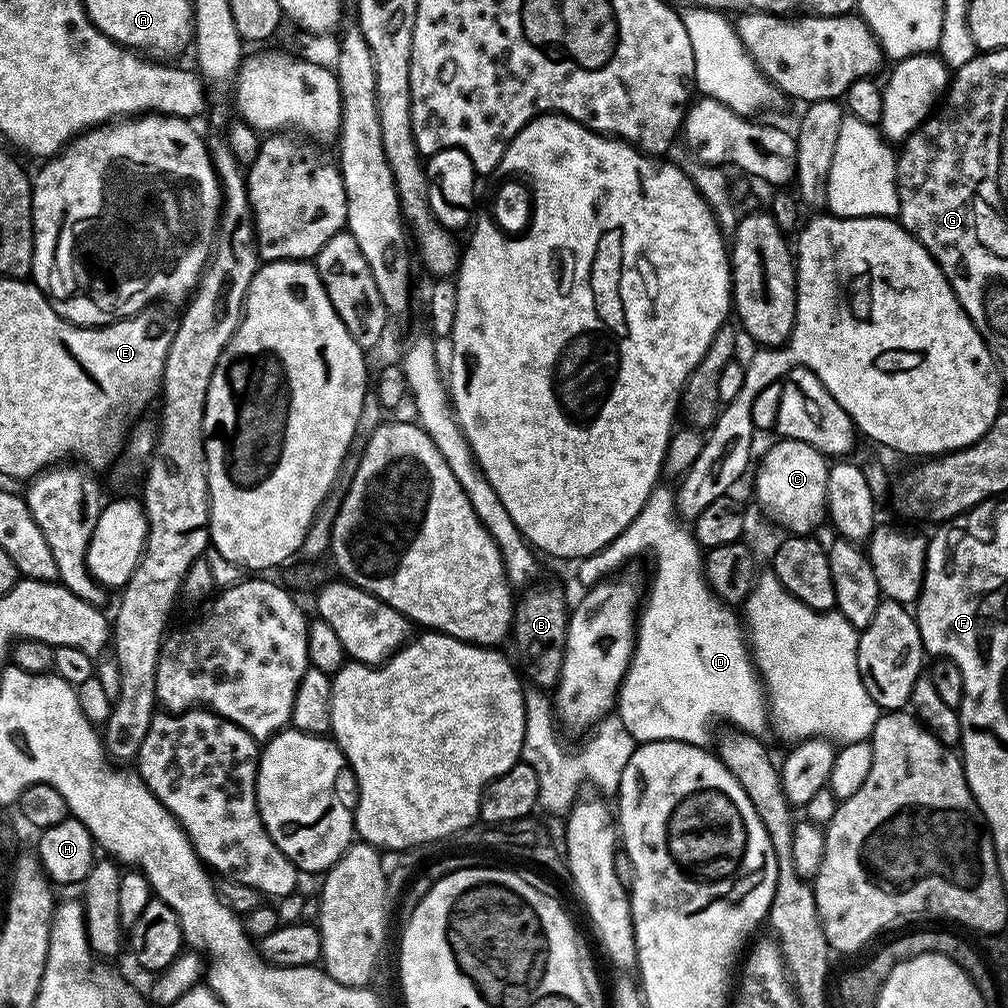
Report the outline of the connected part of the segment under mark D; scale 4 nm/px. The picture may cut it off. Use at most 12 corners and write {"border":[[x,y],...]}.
{"border":[[653,488],[584,586],[652,551],[620,683],[637,742],[770,724],[742,620],[673,489]]}

